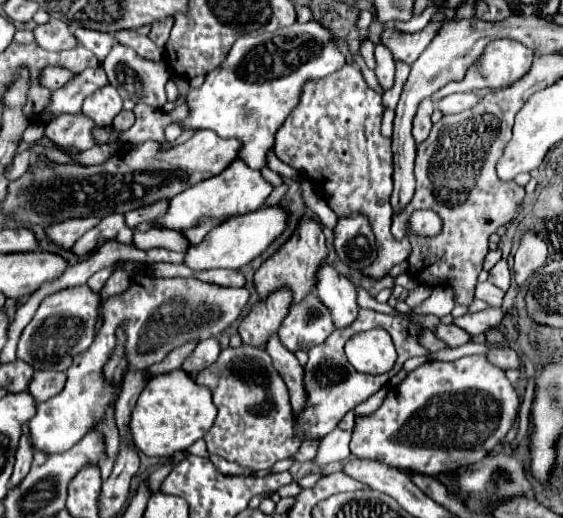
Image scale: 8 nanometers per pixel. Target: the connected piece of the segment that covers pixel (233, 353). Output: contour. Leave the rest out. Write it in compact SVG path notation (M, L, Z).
M247 344L241 348L225 348L215 364L197 374L197 382L209 386L219 410L207 432L209 454L219 454L229 462L237 462L257 472L271 468L277 460L297 454L301 440L295 434L295 416L289 404L287 386L283 386L265 350Z

